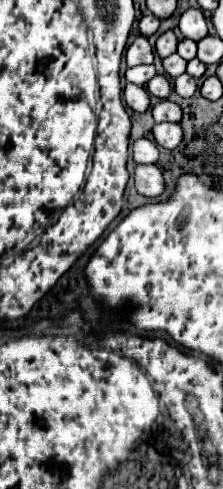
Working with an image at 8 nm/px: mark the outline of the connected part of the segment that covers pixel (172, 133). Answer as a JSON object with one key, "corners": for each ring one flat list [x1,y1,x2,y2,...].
{"corners":[[160,122,154,126,152,134,154,134,156,144,162,148,168,148,168,150,176,148,182,140,182,128,176,122]]}

